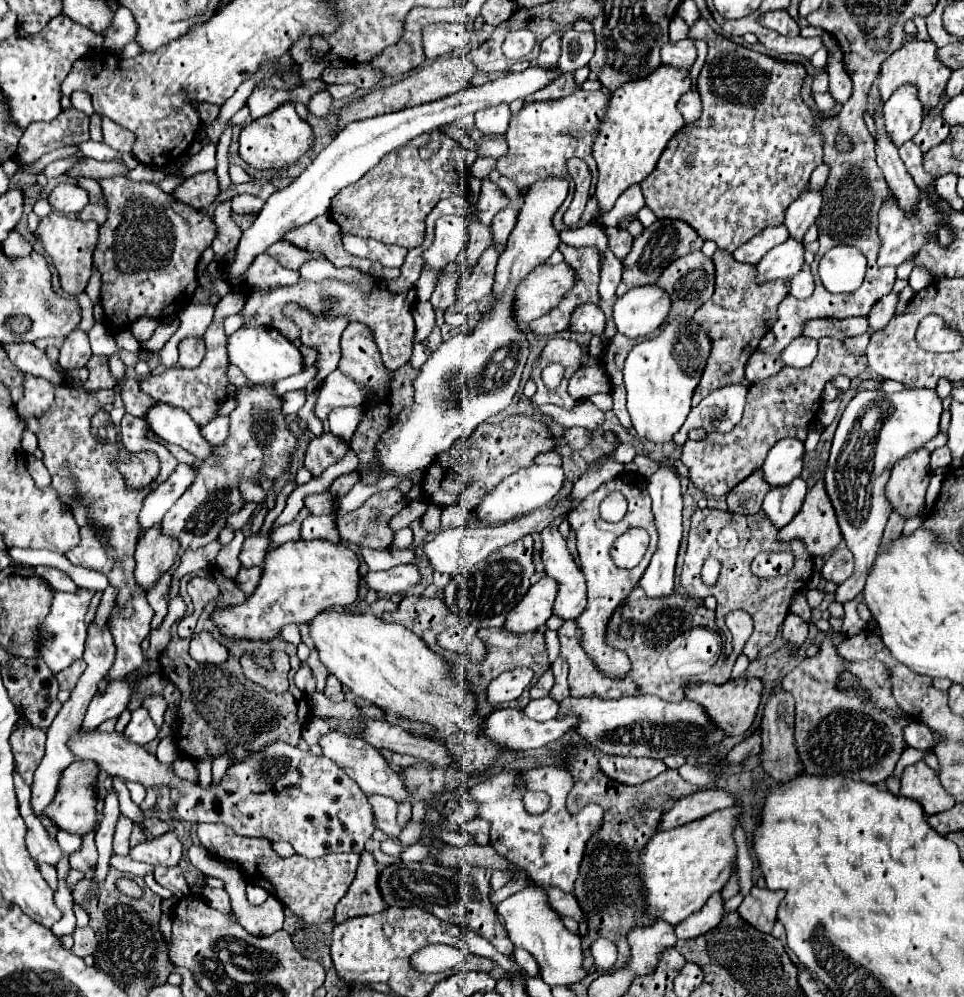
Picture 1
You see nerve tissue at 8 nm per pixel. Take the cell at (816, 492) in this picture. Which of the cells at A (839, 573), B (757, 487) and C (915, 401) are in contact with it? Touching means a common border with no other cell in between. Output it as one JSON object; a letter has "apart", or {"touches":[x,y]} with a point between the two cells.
{"A":{"touches":[833,551]},"B":"apart","C":{"touches":[834,511]}}

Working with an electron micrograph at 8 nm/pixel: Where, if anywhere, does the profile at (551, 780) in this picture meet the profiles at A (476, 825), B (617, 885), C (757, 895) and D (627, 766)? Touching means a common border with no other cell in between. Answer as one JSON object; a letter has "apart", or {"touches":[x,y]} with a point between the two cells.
{"A":{"touches":[488,823]},"B":{"touches":[575,813]},"C":"apart","D":"apart"}

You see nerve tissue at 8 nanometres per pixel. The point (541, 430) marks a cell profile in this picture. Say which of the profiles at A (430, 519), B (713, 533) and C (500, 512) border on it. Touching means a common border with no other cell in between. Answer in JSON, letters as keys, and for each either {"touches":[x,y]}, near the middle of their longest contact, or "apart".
{"A":{"touches":[436,505]},"B":"apart","C":{"touches":[500,482]}}

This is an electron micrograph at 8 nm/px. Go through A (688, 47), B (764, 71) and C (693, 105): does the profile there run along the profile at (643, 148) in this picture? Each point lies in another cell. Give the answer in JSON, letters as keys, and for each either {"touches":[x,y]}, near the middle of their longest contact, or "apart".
{"A":{"touches":[675,67]},"B":{"touches":[661,153]},"C":{"touches":[678,102]}}

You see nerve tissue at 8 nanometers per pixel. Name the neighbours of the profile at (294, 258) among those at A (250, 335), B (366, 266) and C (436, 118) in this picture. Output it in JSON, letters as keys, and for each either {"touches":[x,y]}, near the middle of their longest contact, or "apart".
{"A":"apart","B":{"touches":[300,248]},"C":{"touches":[272,244]}}

